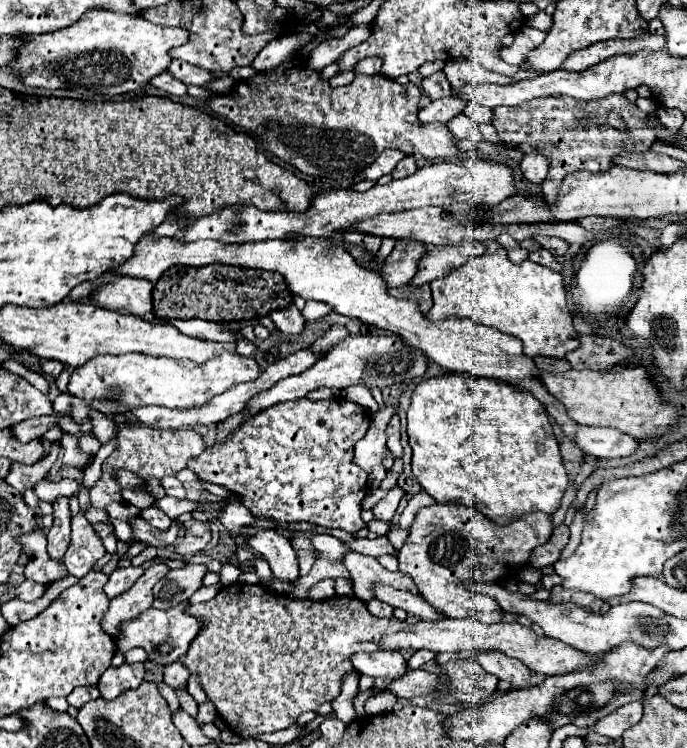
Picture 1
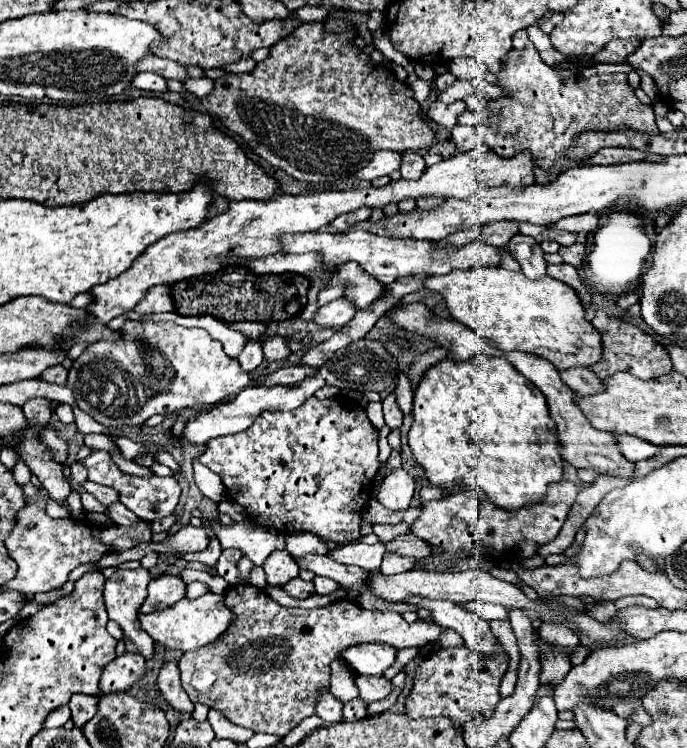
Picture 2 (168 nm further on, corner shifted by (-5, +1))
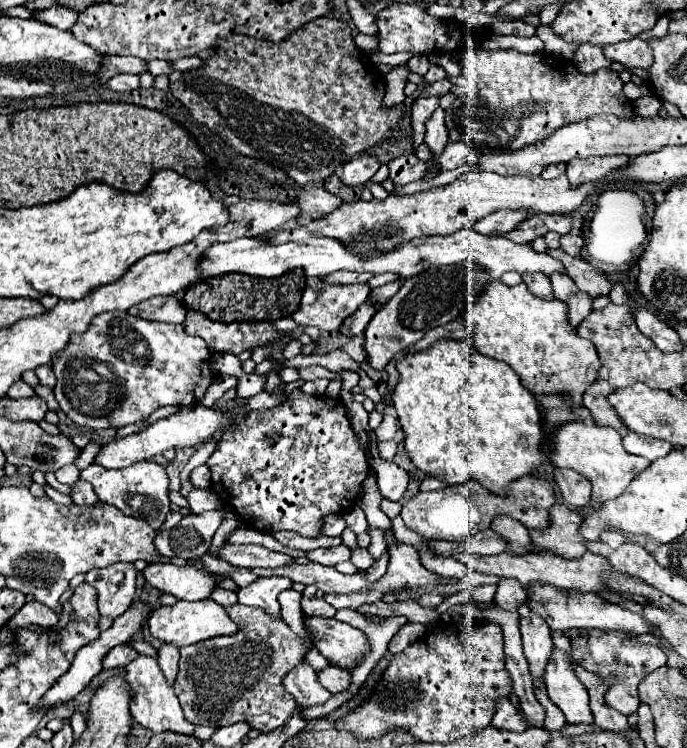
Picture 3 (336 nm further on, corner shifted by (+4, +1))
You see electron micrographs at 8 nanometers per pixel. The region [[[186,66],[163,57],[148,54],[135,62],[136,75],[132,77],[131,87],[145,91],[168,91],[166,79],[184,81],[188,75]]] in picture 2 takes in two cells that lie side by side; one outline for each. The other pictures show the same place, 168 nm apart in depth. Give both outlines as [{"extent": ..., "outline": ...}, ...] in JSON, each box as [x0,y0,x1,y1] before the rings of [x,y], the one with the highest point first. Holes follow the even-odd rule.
[{"extent":[135,54,188,82],"outline":[[[152,54],[143,56],[139,61],[135,62],[136,72],[156,73],[156,75],[160,75],[163,78],[175,79],[181,82],[188,77],[185,67],[180,65],[179,62],[170,61]]]},{"extent":[131,72,168,92],"outline":[[[136,72],[136,75],[132,77],[131,87],[152,92],[168,91],[166,78],[150,72]]]}]

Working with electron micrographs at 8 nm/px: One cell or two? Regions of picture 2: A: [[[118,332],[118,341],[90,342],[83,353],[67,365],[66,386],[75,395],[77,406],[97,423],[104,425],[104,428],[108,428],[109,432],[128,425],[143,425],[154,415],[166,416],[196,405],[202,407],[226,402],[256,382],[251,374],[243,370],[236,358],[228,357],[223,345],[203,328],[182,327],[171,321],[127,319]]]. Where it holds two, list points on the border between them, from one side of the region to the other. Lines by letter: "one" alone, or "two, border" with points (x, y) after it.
A: one

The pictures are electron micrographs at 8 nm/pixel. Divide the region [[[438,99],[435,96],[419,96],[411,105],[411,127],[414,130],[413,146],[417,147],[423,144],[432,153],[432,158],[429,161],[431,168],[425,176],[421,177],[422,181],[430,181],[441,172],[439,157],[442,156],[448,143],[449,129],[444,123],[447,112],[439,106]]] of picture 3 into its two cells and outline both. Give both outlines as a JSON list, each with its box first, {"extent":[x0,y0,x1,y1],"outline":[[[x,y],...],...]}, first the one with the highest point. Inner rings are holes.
[{"extent":[411,96,439,147],"outline":[[[419,96],[416,98],[414,103],[411,105],[411,122],[413,127],[413,146],[417,147],[423,144],[426,131],[426,121],[432,117],[432,113],[439,106],[439,98],[432,97],[423,97]]]},{"extent":[421,106,449,181],"outline":[[[438,106],[434,113],[432,113],[432,117],[426,121],[423,145],[428,147],[428,150],[432,153],[432,158],[429,161],[431,168],[429,168],[429,172],[425,176],[421,177],[422,181],[430,181],[430,179],[434,179],[441,172],[439,157],[442,156],[442,152],[446,148],[449,136],[449,129],[446,123],[444,123],[446,116],[447,112]]]}]

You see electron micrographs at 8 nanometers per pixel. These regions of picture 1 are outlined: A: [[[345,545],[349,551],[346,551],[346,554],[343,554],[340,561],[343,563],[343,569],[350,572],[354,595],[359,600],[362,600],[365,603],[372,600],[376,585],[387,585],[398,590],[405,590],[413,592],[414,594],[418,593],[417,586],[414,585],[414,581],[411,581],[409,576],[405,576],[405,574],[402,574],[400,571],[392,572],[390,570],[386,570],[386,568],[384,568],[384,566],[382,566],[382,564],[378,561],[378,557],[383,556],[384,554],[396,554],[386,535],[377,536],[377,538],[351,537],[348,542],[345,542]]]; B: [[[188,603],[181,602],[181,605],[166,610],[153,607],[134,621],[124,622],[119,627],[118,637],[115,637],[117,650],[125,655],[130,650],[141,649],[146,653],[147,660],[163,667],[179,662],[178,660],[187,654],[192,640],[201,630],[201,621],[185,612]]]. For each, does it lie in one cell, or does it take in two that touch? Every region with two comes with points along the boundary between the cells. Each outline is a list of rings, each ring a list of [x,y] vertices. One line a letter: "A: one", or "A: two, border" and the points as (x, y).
A: two, border (349, 551), (353, 550), (373, 555), (377, 559)
B: one

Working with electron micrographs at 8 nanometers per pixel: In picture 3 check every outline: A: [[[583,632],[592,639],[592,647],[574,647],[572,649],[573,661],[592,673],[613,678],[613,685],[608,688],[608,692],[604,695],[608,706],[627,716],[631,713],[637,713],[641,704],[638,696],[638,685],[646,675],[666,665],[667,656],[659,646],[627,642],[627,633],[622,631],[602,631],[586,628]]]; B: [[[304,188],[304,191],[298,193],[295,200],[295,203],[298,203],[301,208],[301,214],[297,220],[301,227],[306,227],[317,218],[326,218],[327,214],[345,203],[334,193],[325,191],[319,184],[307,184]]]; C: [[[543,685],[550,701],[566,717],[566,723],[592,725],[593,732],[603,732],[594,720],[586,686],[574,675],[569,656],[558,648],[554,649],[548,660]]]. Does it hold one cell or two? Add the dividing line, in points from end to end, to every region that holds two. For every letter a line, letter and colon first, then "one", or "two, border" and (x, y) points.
A: one
B: one
C: one

